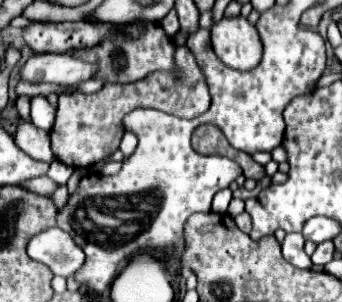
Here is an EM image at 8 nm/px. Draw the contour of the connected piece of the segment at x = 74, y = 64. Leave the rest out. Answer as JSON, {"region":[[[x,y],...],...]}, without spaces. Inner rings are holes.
{"region":[[[36,54],[20,70],[28,82],[56,82],[74,86],[96,76],[96,64],[74,60],[68,54]]]}

